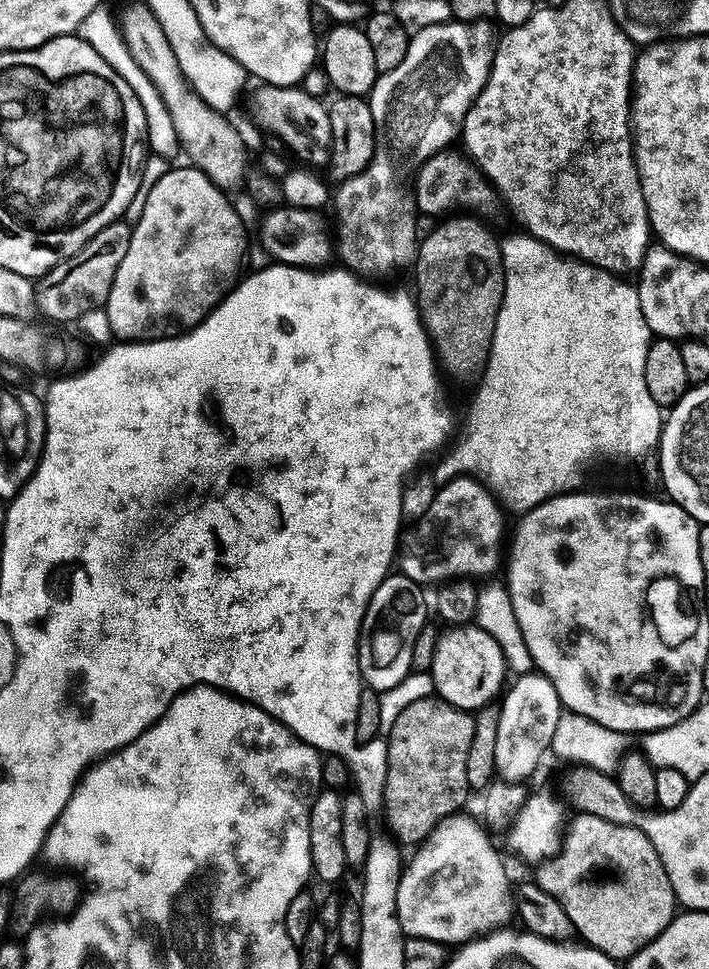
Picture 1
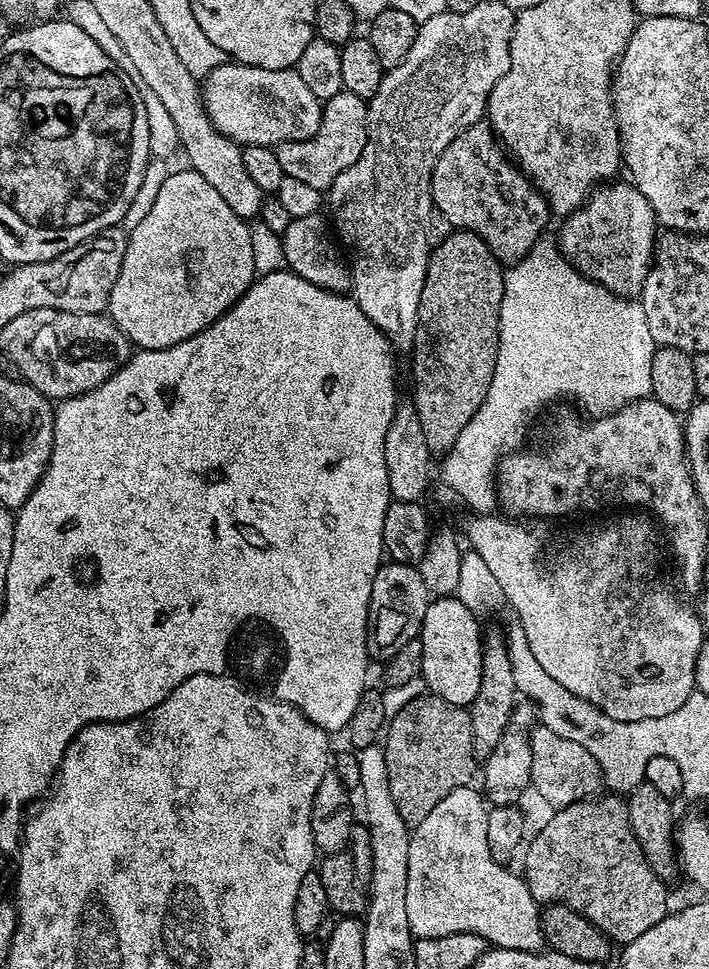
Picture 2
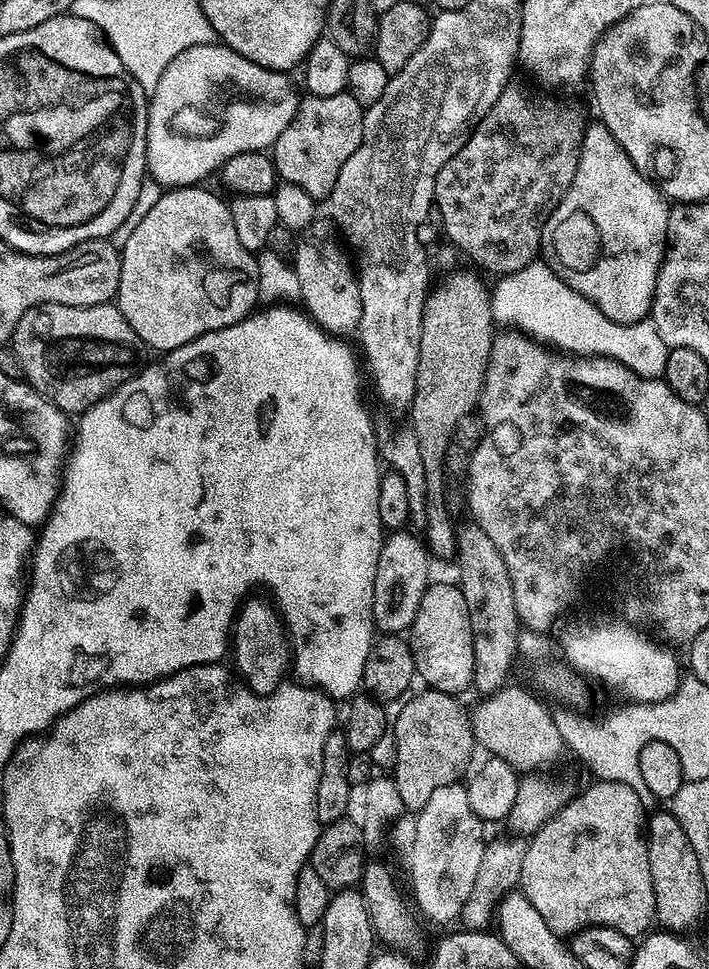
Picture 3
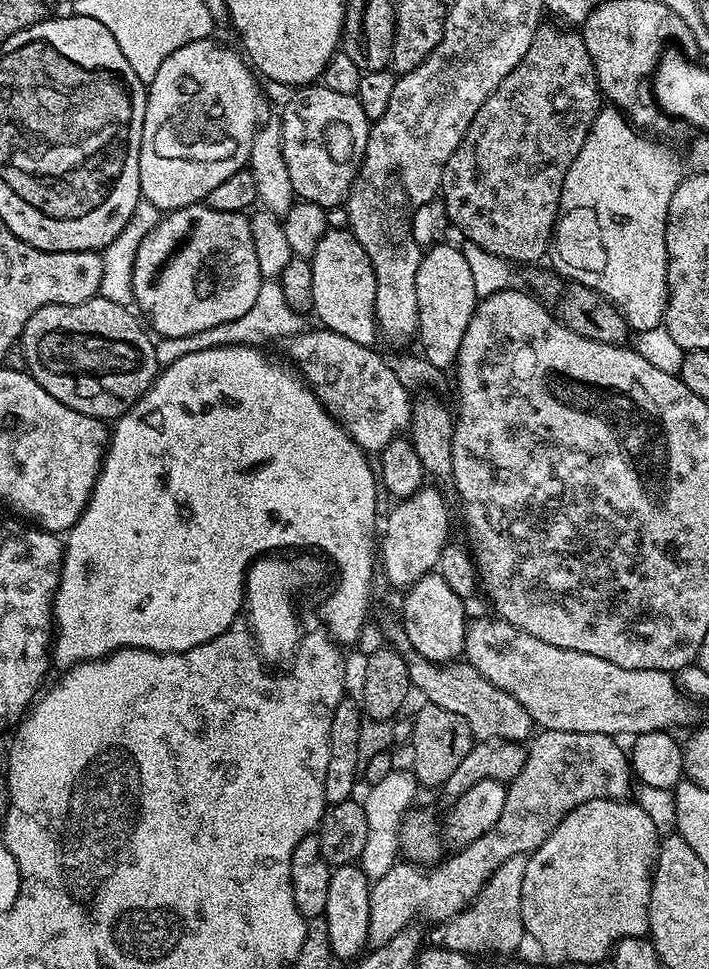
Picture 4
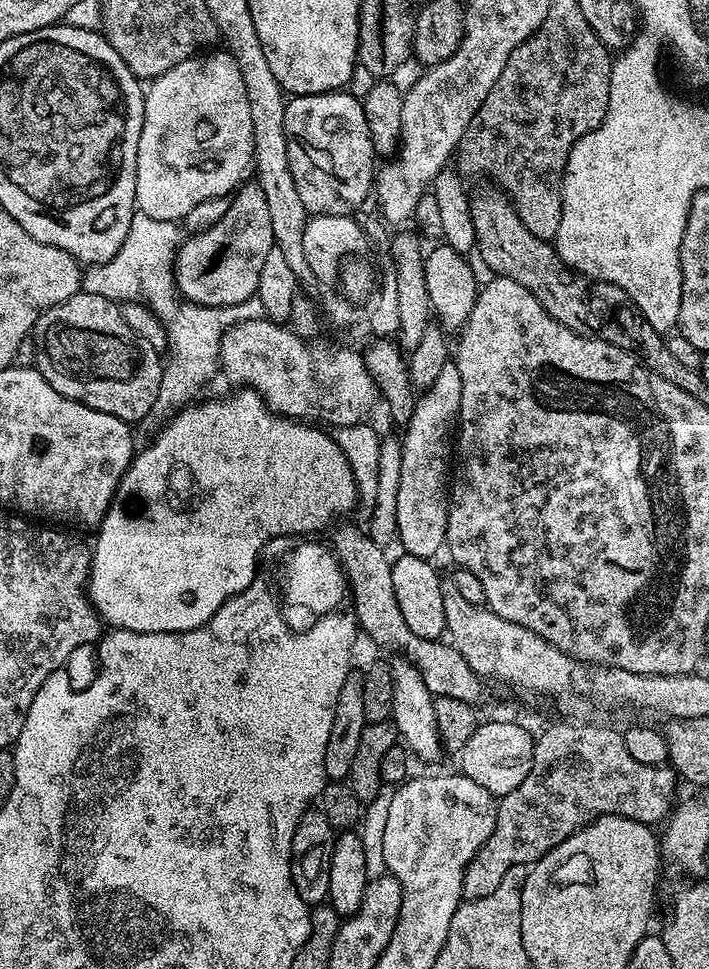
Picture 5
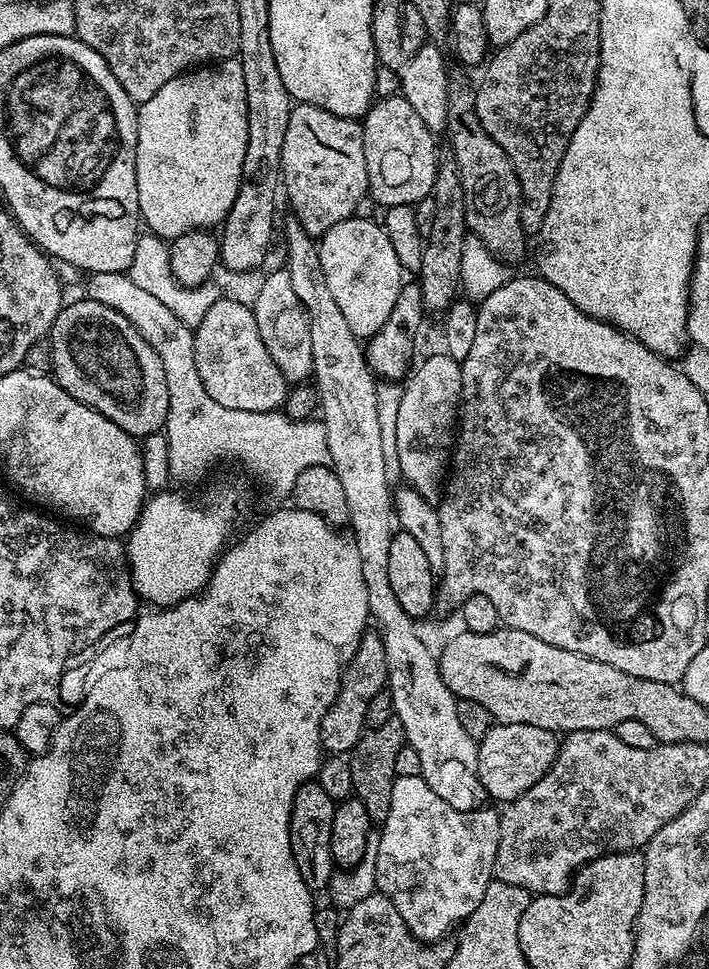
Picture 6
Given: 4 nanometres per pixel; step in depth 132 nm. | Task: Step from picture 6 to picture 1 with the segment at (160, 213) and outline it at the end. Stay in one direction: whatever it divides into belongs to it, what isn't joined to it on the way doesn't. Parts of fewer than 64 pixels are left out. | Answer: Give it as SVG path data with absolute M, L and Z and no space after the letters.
M266 86L262 90L256 110L257 122L266 131L273 132L300 159L297 161L308 166L327 165L332 158L332 131L325 101L304 92L300 86Z

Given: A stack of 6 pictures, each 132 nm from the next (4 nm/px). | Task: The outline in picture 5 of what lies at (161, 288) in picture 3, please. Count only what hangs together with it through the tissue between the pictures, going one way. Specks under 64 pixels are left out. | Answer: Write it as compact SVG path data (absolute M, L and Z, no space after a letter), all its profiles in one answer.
M259 183L241 184L230 199L229 210L218 222L204 232L189 235L179 245L175 273L180 295L190 303L204 307L222 308L246 303L256 296L259 274L275 242L266 194L262 194Z

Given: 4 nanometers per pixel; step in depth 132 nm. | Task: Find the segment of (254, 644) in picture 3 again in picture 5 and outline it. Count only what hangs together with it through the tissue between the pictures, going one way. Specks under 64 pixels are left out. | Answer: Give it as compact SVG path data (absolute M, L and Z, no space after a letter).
M306 542L296 545L285 555L282 568L282 608L293 631L303 631L323 616L335 613L347 597L347 575L335 553L325 544Z

